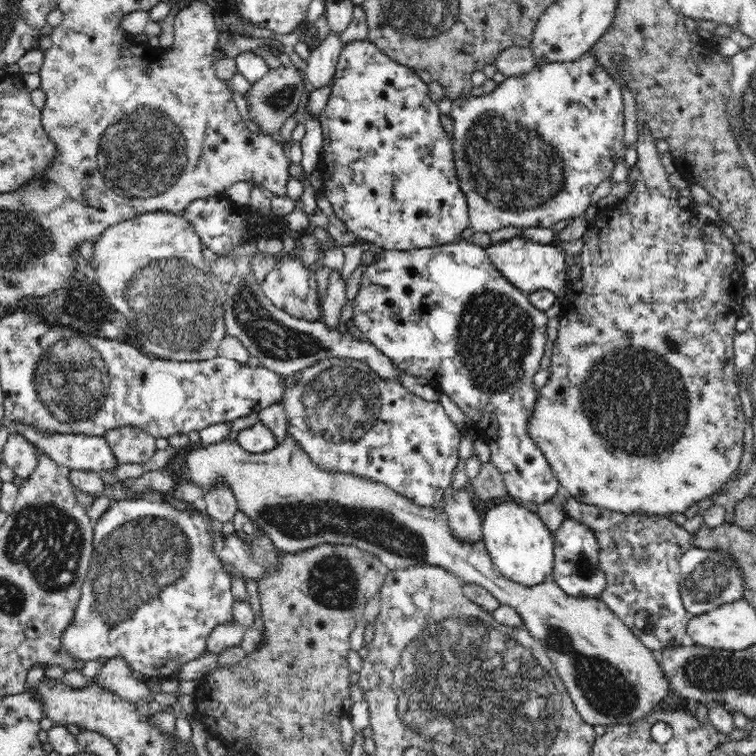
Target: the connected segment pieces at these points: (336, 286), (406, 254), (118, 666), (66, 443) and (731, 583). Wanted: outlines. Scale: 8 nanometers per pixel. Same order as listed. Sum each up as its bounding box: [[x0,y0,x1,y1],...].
[[322,271,347,331],[351,240,563,504],[95,657,153,703],[7,422,120,473],[680,547,744,615]]

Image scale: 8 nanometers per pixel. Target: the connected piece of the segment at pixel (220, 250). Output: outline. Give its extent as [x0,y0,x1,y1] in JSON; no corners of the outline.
[181,195,289,256]

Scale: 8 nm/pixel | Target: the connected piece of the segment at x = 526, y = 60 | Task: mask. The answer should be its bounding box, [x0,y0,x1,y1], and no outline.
[494,44,537,77]

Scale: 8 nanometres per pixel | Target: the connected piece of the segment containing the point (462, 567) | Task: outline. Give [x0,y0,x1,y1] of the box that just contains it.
[179,433,670,727]

